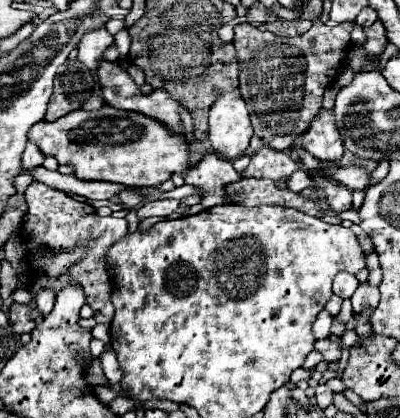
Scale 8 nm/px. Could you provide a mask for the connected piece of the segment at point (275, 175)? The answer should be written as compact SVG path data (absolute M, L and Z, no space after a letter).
M262 146L256 150L256 154L250 158L250 164L246 168L246 176L252 178L270 178L270 180L286 180L298 164L292 160L290 150L272 150L270 146Z

